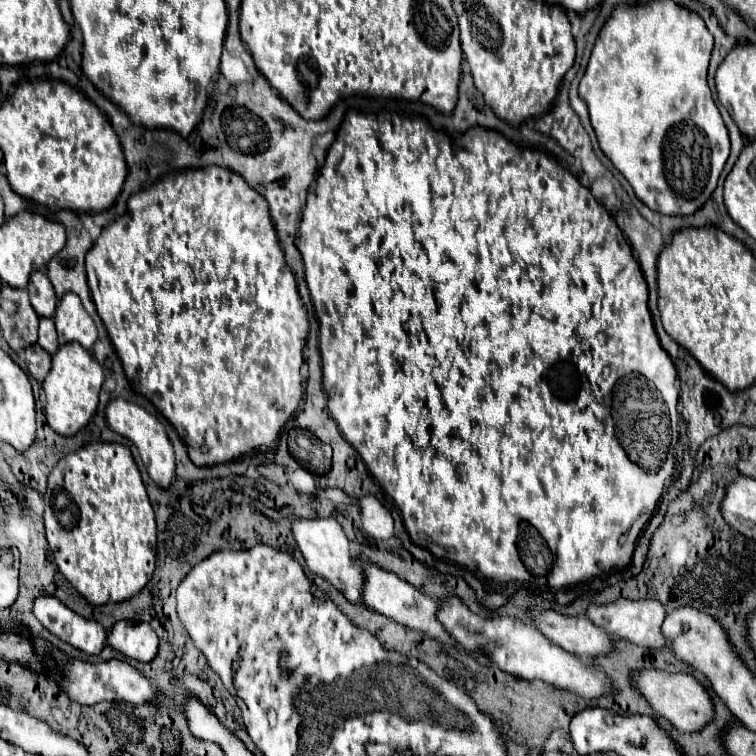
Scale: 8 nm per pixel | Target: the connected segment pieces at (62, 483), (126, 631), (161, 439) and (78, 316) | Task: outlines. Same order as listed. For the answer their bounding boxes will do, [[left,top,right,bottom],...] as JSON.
[[44,442,156,604],[106,620,158,662],[106,398,174,488],[52,294,98,350]]

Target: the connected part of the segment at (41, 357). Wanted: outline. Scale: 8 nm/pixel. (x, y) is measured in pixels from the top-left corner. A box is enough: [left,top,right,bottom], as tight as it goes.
[24,344,50,382]

